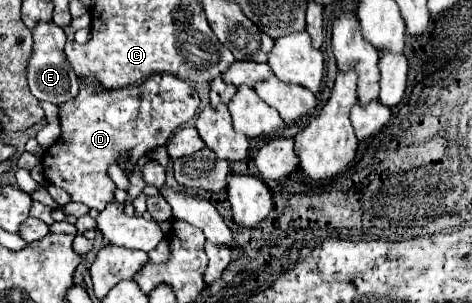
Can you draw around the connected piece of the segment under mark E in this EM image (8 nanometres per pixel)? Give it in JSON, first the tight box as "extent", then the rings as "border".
{"extent":[27,22,79,106],"border":[[[39,22],[37,28],[33,30],[33,56],[27,68],[29,88],[33,96],[57,106],[79,94],[79,78],[73,72],[73,66],[69,66],[69,60],[65,58],[65,52],[63,52],[65,42],[67,42],[67,36],[63,28],[59,28],[53,22]]]}

